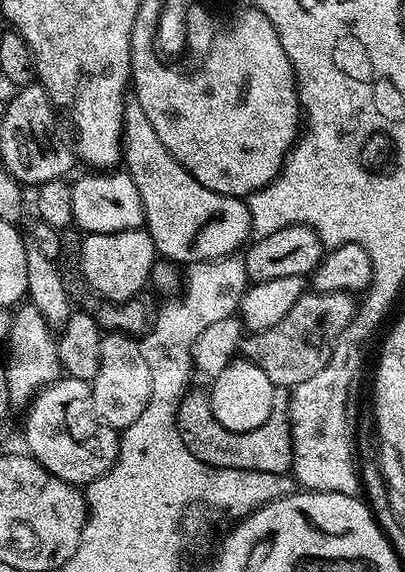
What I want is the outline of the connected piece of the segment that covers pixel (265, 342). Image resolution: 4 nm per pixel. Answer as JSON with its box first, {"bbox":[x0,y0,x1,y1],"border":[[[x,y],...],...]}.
{"bbox":[239,291,357,387],"border":[[[305,291],[298,303],[294,303],[294,307],[290,307],[290,311],[286,311],[278,323],[274,323],[274,327],[266,327],[266,331],[257,333],[249,332],[241,341],[239,352],[243,360],[261,369],[274,386],[291,387],[306,383],[327,367],[338,335],[346,331],[357,308],[357,298],[350,293]]]}

